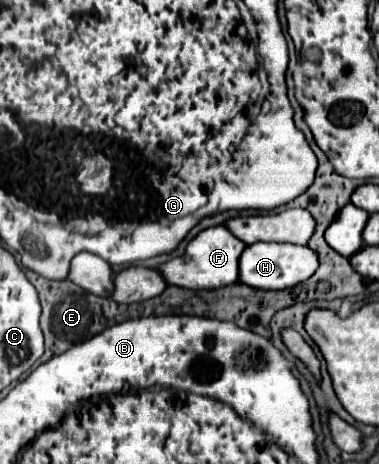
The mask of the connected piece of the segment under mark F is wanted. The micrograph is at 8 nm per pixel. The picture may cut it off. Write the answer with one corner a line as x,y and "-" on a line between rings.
213,226
203,232
199,232
189,244
187,252
181,258
173,258
167,264
159,266
157,270
163,274
167,284
191,288
191,290
213,290
213,288
225,288
229,284
235,284
239,280
239,254
247,248
245,242
237,240
231,230
225,226

